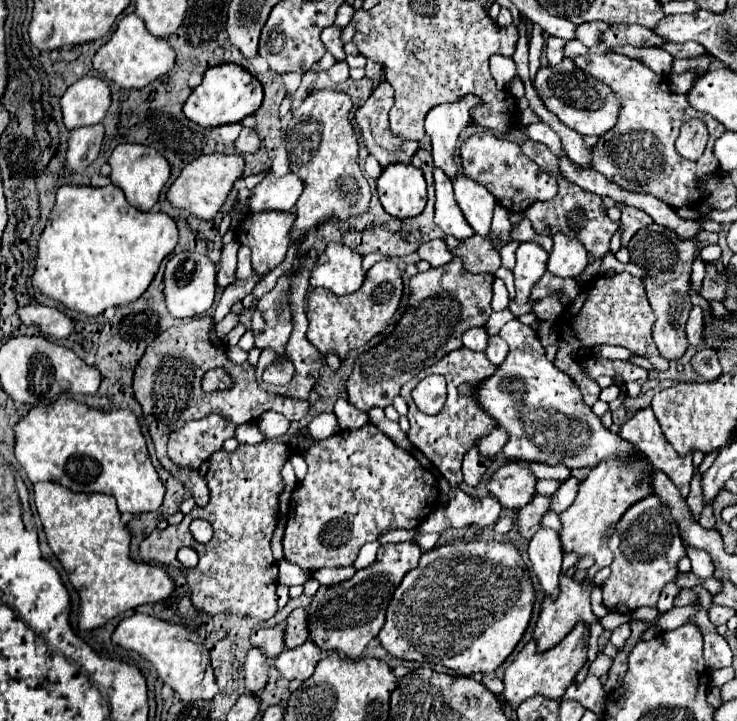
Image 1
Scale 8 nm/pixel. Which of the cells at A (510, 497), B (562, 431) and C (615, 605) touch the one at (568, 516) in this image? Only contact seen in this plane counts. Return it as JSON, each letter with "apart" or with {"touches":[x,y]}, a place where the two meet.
{"A":"apart","B":{"touches":[616,459]},"C":{"touches":[616,524]}}

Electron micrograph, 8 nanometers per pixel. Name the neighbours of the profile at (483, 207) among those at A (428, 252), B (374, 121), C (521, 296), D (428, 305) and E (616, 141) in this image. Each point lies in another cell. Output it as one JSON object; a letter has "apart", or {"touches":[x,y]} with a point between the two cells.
{"A":"apart","B":"apart","C":"apart","D":"apart","E":"apart"}

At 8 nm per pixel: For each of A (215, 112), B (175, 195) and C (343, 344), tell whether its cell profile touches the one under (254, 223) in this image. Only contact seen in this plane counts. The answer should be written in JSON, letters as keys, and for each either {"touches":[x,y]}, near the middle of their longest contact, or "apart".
{"A":"apart","B":"apart","C":"apart"}

